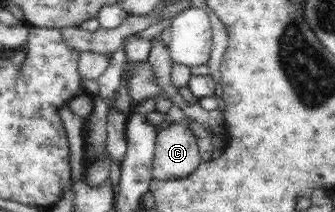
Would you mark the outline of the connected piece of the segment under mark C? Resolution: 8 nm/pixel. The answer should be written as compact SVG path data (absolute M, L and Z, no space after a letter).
M187 119L163 127L157 134L155 147L152 177L157 180L187 177L202 162L197 138Z

